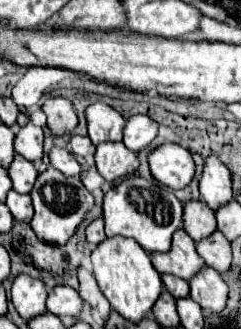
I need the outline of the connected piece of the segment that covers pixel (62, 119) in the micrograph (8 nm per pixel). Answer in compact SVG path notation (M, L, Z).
M48 98L42 110L48 116L46 126L54 136L68 136L78 126L78 116L74 112L74 106L66 98Z

